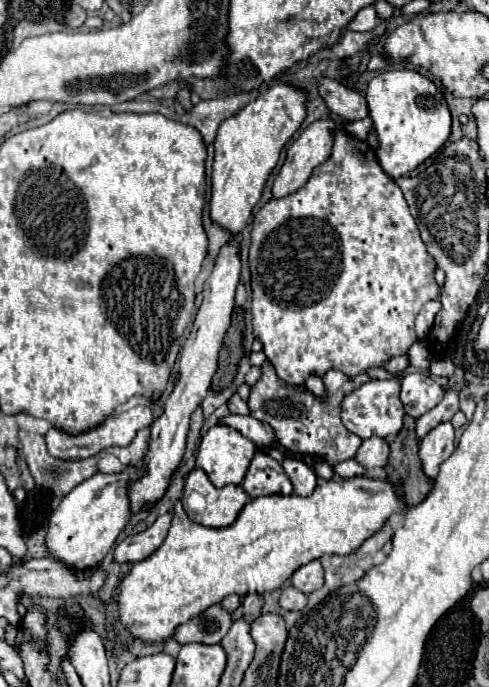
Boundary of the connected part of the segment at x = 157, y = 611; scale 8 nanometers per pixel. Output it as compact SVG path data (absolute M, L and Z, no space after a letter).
M354 476L354 478L332 478L332 480L320 480L312 496L282 496L282 494L270 494L250 500L238 514L236 522L226 528L208 528L202 524L196 524L188 518L188 514L182 508L182 502L176 502L174 506L174 518L172 526L168 530L166 540L162 546L152 552L148 558L134 562L130 572L122 578L118 586L118 612L120 622L124 628L144 644L158 644L166 642L174 636L174 630L178 624L184 624L188 618L194 618L196 614L202 614L208 606L222 602L222 598L230 594L252 594L252 592L272 592L280 588L300 566L318 560L324 554L338 554L348 556L356 552L364 540L368 540L372 534L376 534L386 520L394 512L404 512L406 502L400 486L380 480L380 478L368 478L368 476Z

